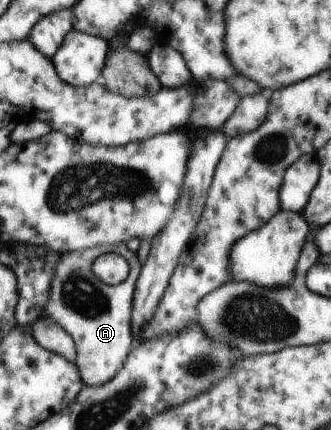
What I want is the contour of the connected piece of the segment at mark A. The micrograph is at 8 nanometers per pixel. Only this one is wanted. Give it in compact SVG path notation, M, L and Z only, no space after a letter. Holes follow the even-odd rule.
M126 243L93 246L84 251L62 253L55 265L49 298L39 320L52 320L71 335L76 346L74 363L79 369L82 381L89 387L111 380L120 371L127 355L136 344L131 332L131 311L140 268L138 254L132 252ZM106 253L120 254L129 263L129 274L121 284L102 283L92 272L93 260Z

